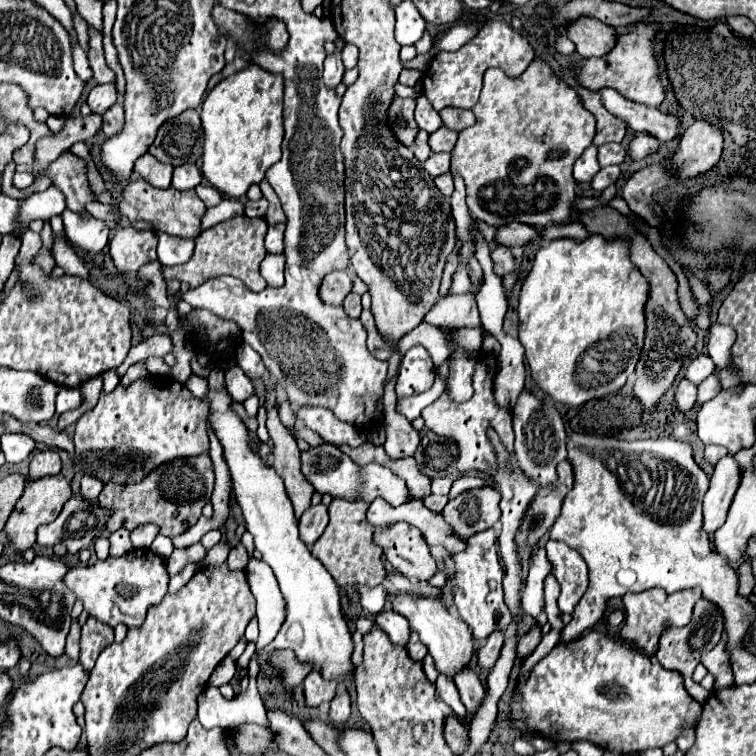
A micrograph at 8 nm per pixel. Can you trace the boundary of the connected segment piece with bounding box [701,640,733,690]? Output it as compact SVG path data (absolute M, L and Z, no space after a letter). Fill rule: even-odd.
M723 640L711 652L705 652L701 656L701 664L715 676L715 690L729 688L733 684L731 660L729 660L729 652L727 652Z

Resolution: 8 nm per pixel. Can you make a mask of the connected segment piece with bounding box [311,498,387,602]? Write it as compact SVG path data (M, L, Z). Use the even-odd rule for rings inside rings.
M333 498L329 504L329 524L321 538L313 546L313 556L323 562L323 566L329 570L329 574L335 578L339 588L345 588L349 592L351 600L357 602L357 596L353 596L353 590L357 584L365 586L379 586L385 578L385 566L381 562L381 546L373 542L373 526L365 520L365 512L369 508L369 502L363 500L345 500L345 498Z

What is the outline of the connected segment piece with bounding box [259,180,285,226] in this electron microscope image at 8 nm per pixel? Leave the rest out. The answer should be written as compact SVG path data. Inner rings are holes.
M265 180L259 184L259 188L261 188L263 196L265 196L267 202L269 202L269 208L267 208L267 214L265 214L267 224L273 226L273 224L277 224L277 222L285 222L285 212L283 212L283 208L281 208L281 204L279 204L277 194L273 192L273 188L271 188L269 184L265 184Z

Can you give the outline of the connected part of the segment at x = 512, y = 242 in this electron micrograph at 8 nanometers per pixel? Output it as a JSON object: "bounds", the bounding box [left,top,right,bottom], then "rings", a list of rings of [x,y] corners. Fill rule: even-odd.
{"bounds":[495,222,537,248],"rings":[[[513,222],[513,224],[505,224],[505,226],[497,228],[495,242],[497,244],[503,244],[507,248],[513,248],[513,246],[527,244],[535,236],[537,236],[537,230],[535,228],[531,228],[527,224],[521,224],[521,222]]]}

